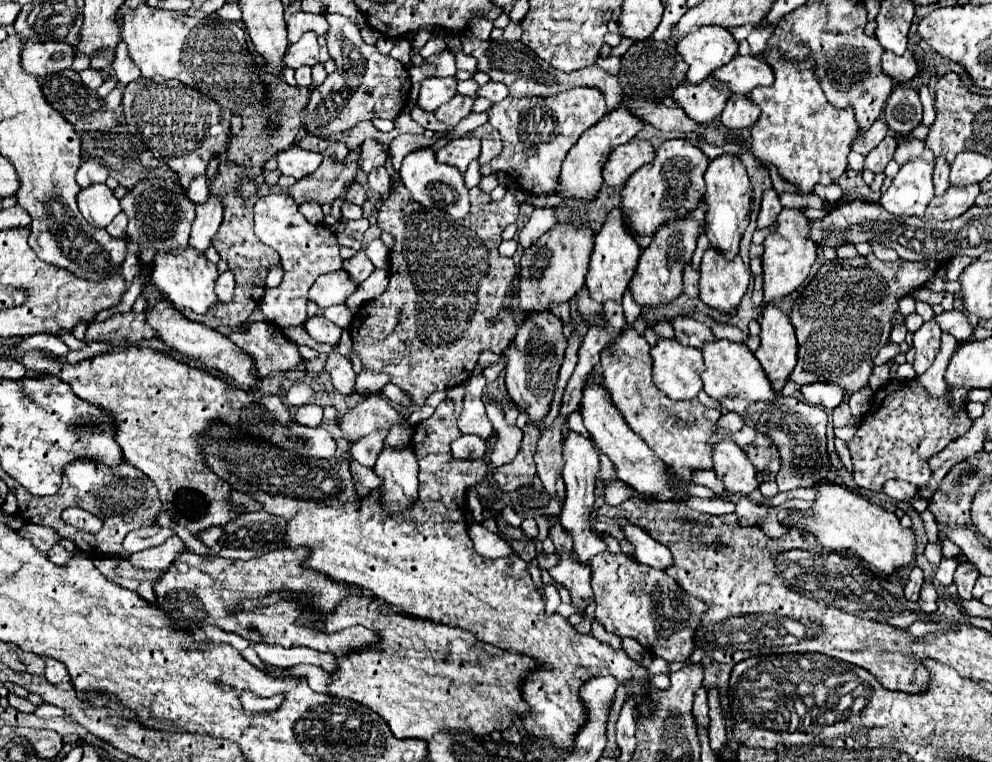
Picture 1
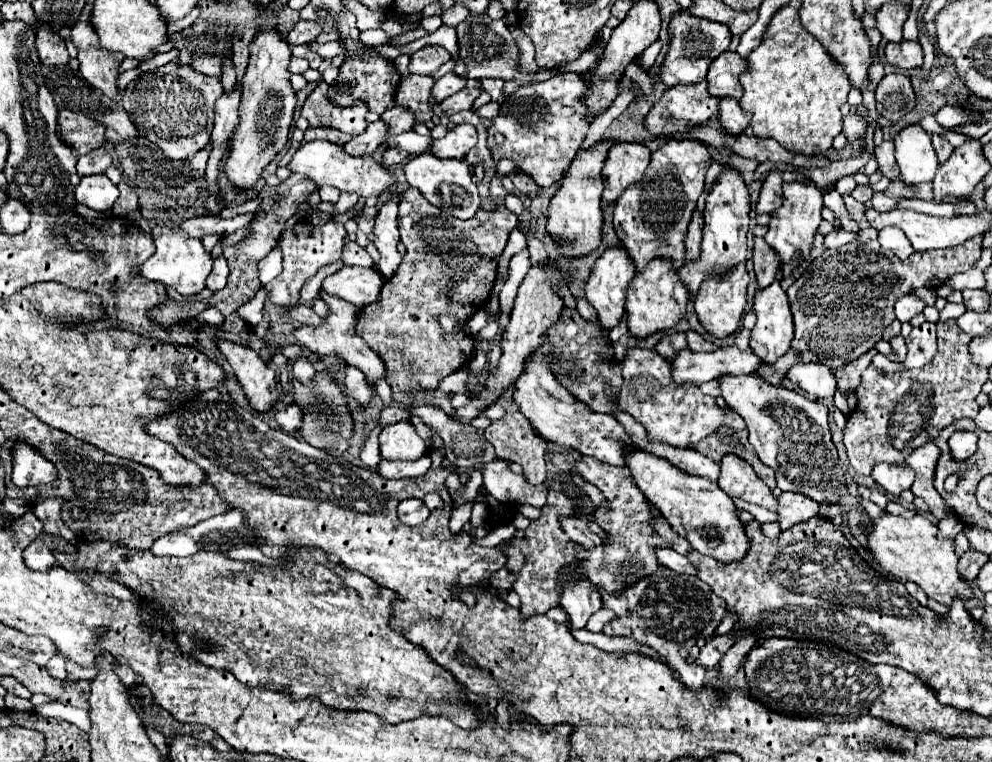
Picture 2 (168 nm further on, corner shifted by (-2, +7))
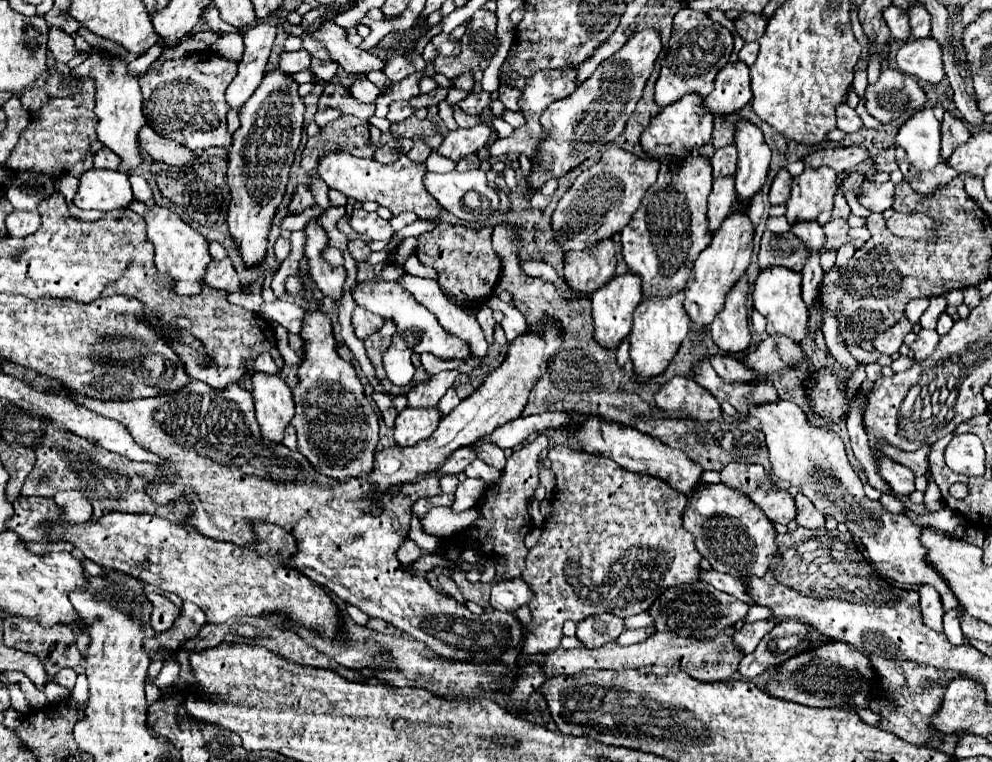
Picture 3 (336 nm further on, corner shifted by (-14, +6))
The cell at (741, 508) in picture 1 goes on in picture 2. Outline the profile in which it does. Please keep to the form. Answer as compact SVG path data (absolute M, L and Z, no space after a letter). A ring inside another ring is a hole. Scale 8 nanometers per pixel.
M781 493L779 495L779 525L789 529L799 521L809 521L819 515L819 505L801 493Z

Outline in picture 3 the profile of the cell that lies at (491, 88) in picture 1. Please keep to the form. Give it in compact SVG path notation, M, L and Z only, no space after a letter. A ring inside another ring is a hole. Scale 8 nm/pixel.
M501 84L501 86L499 86L499 100L505 104L505 108L509 108L509 110L519 110L519 106L517 106L519 96L521 96L521 90L511 88L511 86L507 86L507 84Z

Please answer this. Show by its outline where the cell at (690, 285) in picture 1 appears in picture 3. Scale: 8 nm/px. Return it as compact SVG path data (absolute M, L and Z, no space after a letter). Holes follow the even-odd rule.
M721 178L713 182L713 192L709 196L709 230L715 230L721 226L723 218L731 212L731 206L735 202L737 194L735 194L735 186L733 186L733 178Z

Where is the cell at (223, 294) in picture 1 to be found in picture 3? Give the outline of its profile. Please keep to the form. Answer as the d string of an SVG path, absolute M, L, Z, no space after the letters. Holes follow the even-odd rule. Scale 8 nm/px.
M223 258L219 262L211 262L211 266L207 268L207 286L211 288L219 288L225 292L239 292L241 290L241 282L237 278L237 272L233 268L231 258Z

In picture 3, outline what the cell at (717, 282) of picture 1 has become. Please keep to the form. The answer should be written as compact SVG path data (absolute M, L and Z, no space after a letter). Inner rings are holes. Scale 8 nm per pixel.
M743 276L727 294L723 310L709 324L713 342L723 352L743 352L751 342L747 298L749 298L749 278Z

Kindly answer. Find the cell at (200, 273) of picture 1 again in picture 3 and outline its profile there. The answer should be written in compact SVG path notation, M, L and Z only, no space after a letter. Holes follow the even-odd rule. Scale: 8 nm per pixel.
M153 206L145 214L147 224L147 238L155 246L155 268L159 274L165 274L173 280L173 292L175 294L199 294L205 286L205 274L207 266L213 260L209 254L209 242L195 232L189 224L185 224L175 212L163 206Z

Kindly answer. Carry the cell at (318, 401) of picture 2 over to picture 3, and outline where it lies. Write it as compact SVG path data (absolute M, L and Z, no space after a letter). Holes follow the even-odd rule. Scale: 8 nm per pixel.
M317 308L307 310L301 336L305 340L305 360L301 362L297 372L299 384L293 388L295 416L291 420L297 428L299 450L307 456L311 464L317 466L319 472L335 480L343 480L347 476L367 476L373 470L373 452L379 438L379 424L377 424L377 414L373 412L373 406L363 394L363 384L357 378L355 368L337 356L335 338L331 334L331 320L323 312L319 312Z

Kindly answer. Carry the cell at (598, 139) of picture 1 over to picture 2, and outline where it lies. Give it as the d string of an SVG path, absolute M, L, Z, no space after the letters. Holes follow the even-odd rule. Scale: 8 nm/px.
M599 141L591 149L581 151L571 161L569 171L561 181L561 189L551 199L549 217L547 217L547 231L557 243L557 251L561 257L585 257L601 245L601 193L603 193L603 179L601 169L607 157L607 151L613 143Z

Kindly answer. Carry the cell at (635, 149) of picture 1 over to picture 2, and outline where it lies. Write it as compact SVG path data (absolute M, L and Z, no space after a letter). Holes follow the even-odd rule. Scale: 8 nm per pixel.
M617 143L609 149L607 153L607 159L605 159L605 165L603 165L603 185L605 185L605 191L601 195L601 207L607 209L609 205L613 205L617 201L617 197L633 183L639 183L641 177L643 177L643 171L647 169L649 165L649 157L651 157L651 151L643 145L643 143Z

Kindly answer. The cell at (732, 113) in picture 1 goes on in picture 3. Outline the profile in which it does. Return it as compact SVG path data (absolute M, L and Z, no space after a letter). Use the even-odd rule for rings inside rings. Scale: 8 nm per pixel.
M739 118L735 122L735 148L739 152L735 174L735 190L739 194L737 202L749 204L753 194L767 180L771 150L765 144L761 128L745 118Z

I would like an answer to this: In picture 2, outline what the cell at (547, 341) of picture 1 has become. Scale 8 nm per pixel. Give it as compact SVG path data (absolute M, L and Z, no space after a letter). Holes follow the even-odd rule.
M545 339L545 343L527 359L525 373L519 377L515 385L515 403L519 405L519 411L531 421L535 431L545 439L559 447L575 449L581 455L595 457L609 465L625 465L625 455L631 449L637 449L637 445L631 441L631 437L625 433L623 425L605 413L591 411L585 403L575 399L565 387L559 385L555 375L551 373L551 361L549 361L549 349L551 343Z

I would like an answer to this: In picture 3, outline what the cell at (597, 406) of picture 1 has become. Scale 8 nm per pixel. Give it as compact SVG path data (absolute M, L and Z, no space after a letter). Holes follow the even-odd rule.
M701 484L695 490L691 490L687 494L687 506L681 514L683 520L683 528L689 530L695 538L695 546L699 550L699 554L703 558L709 560L711 568L723 574L731 574L735 578L747 578L747 576L763 576L769 568L769 562L775 556L775 528L773 524L765 518L765 514L759 510L759 506L755 506L755 502L751 502L749 498L745 498L743 492L733 490L725 484Z

